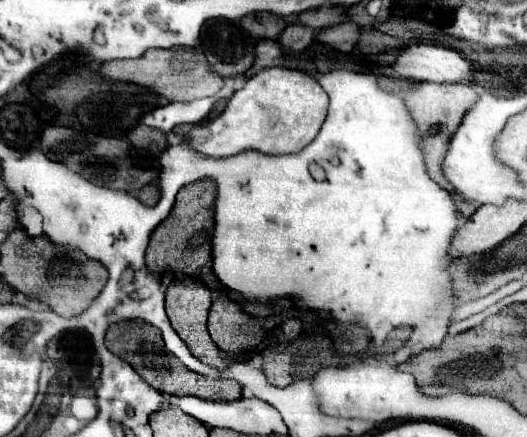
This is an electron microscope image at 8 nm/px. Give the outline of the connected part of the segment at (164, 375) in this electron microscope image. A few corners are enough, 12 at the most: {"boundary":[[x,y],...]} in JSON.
{"boundary":[[122,320],[106,346],[152,388],[238,400],[242,386],[208,378],[172,356],[156,326]]}

